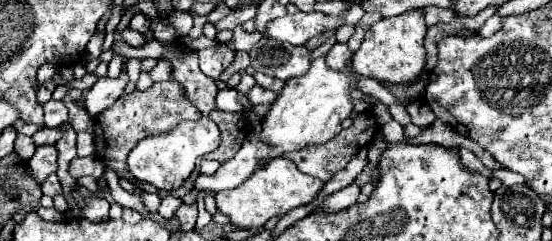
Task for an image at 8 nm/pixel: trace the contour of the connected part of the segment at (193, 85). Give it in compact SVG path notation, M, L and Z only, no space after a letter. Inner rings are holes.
M177 51L177 53L165 53L165 59L173 65L173 79L181 83L181 87L187 93L187 99L203 113L209 115L215 109L215 95L217 85L213 79L201 73L197 65L197 53L195 51Z

